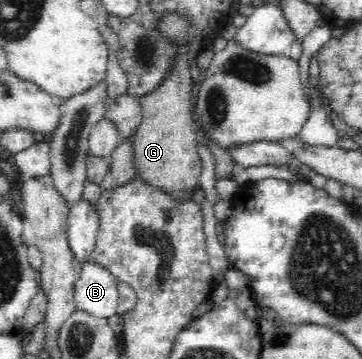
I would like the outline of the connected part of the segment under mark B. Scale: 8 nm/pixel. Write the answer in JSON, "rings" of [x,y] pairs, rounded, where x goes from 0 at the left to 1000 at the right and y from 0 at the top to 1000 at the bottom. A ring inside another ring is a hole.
{"rings":[[[246,727],[227,738],[204,794],[210,861],[287,889],[323,875],[329,819],[318,769],[279,738]]]}

